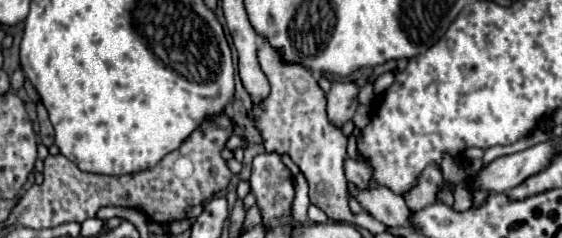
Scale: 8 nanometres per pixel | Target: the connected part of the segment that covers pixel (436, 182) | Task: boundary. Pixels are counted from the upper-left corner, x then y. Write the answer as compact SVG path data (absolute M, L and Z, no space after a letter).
M426 167L424 173L418 177L418 185L404 197L410 209L422 209L426 205L436 203L436 195L442 189L442 173L438 167Z

